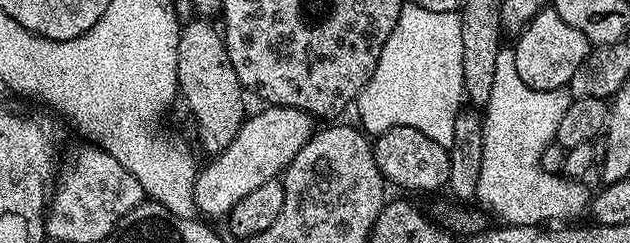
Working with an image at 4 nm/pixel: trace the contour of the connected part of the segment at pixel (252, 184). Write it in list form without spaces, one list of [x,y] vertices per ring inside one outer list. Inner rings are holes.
[[[265,105],[257,114],[249,113],[240,125],[238,136],[222,151],[211,159],[208,167],[201,169],[196,176],[194,200],[197,211],[205,219],[223,219],[232,211],[234,204],[242,196],[254,192],[261,184],[273,181],[302,152],[314,133],[314,119],[311,114],[289,106]]]

